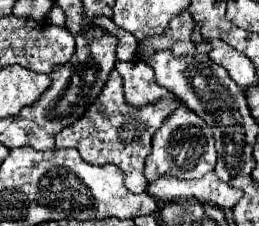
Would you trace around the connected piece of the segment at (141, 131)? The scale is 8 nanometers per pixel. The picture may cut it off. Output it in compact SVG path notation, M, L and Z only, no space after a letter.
M113 69L101 95L93 101L87 113L75 125L69 125L57 133L55 147L77 147L81 157L93 165L117 165L125 173L125 187L131 193L143 193L147 183L143 167L147 155L151 153L151 137L157 127L161 127L169 111L173 111L173 107L177 107L177 101L173 99L163 99L161 103L149 107L129 107L123 97L121 75L117 75Z

